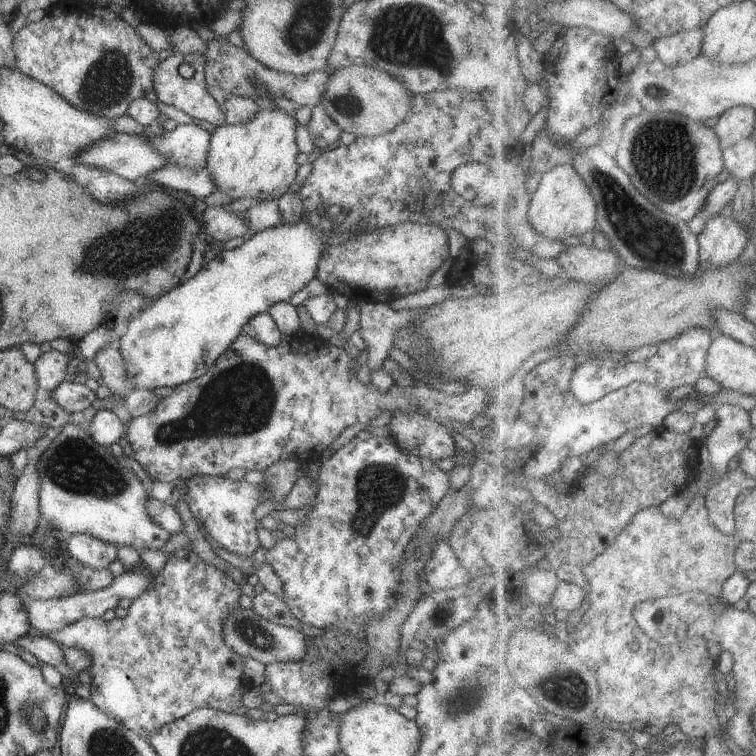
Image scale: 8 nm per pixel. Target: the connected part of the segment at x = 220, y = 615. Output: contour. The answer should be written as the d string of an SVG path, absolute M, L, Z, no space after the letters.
M184 546L180 550L174 550L167 557L164 568L152 580L152 588L148 588L148 592L144 592L144 594L141 594L133 600L124 618L114 617L110 621L105 621L102 617L84 617L78 620L78 622L74 622L74 624L68 624L68 626L61 628L60 632L44 634L63 648L75 648L81 650L84 654L88 654L90 666L86 668L85 679L90 683L91 701L104 714L112 716L114 720L117 720L120 724L123 724L126 728L129 728L132 732L135 732L139 737L143 737L147 741L150 736L154 736L166 724L170 724L170 722L174 722L174 720L178 720L196 709L210 707L227 713L245 715L249 708L243 703L243 695L253 687L253 682L247 679L244 674L246 658L240 656L240 654L236 654L226 644L224 636L222 636L222 627L224 626L226 616L232 610L240 607L239 600L243 594L240 590L241 586L236 584L230 575L220 571L214 565L206 563L198 554L192 551L190 546Z

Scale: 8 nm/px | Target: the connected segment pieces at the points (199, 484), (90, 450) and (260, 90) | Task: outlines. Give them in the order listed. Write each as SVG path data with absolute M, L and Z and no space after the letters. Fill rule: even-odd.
M202 475L189 478L184 487L182 497L187 500L190 512L219 548L242 557L256 552L261 545L257 534L261 523L255 518L254 510L264 502L259 484L248 483L245 479L233 481L223 476Z
M66 424L57 429L51 442L36 460L40 474L39 511L43 524L66 534L88 534L118 548L132 546L139 552L146 548L162 549L170 533L156 524L147 513L145 484L128 468L122 468L109 447L96 444L81 425Z
M226 37L208 40L207 43L208 48L204 52L205 80L208 92L214 97L220 108L224 108L224 102L228 100L228 96L242 96L250 100L266 98L271 101L275 97L284 97L295 103L297 108L304 105L316 106L320 104L320 96L324 96L324 88L330 76L324 71L314 71L304 76L276 72L276 70L266 68L242 47L230 43Z

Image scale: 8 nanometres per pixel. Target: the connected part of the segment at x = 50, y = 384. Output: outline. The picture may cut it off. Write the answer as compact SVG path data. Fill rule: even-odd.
M54 349L42 353L35 363L35 374L40 390L49 394L66 378L70 356Z

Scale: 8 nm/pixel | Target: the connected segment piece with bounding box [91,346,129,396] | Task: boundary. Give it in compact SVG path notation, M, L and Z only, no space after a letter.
M108 346L99 350L91 360L100 369L100 383L109 385L112 395L123 396L129 378L120 351Z

